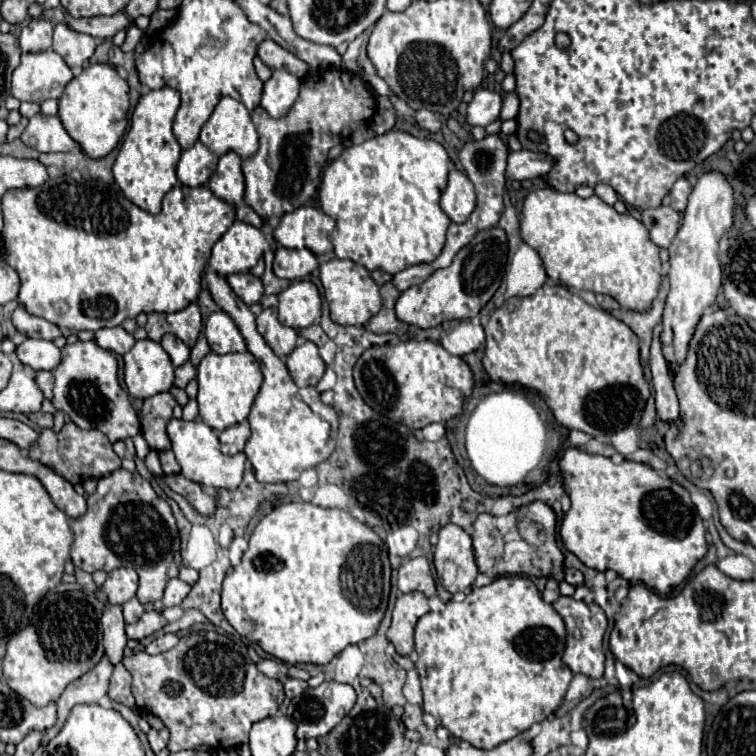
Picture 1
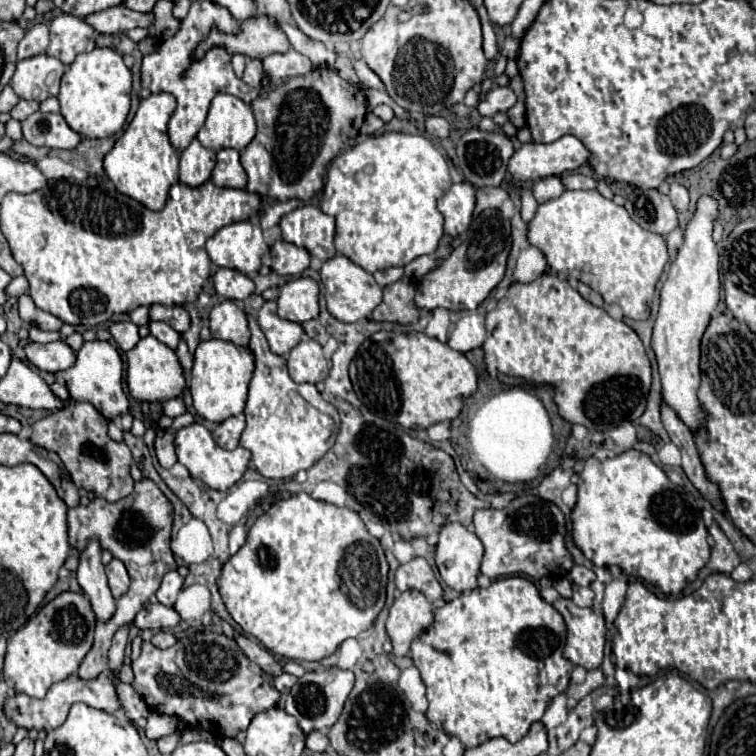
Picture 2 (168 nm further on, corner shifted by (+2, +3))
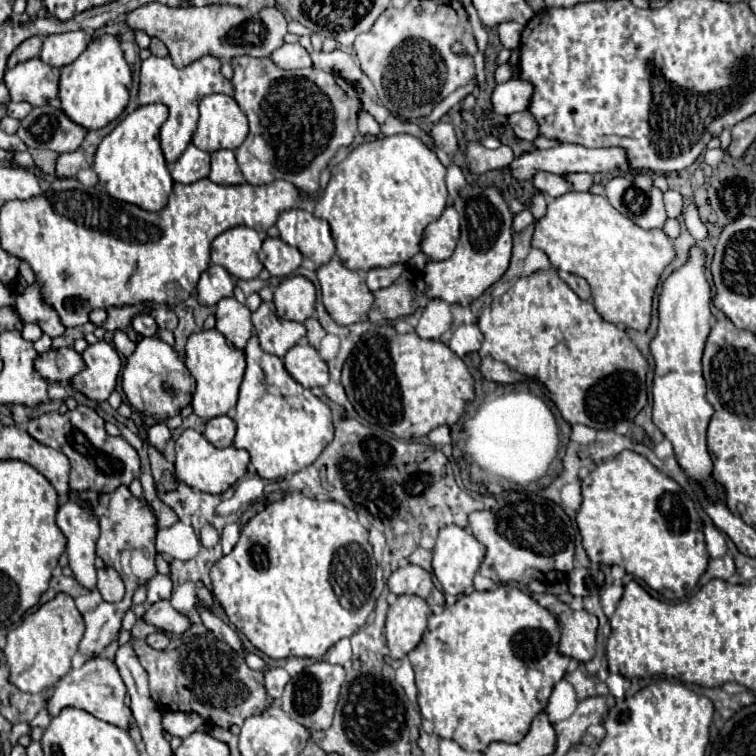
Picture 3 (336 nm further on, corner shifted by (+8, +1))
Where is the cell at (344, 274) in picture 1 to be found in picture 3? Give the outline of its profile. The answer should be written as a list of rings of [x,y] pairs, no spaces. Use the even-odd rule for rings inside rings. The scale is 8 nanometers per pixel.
[[[332,257],[318,271],[322,303],[340,325],[352,325],[366,317],[374,303],[374,295],[362,273],[346,269],[338,257]]]

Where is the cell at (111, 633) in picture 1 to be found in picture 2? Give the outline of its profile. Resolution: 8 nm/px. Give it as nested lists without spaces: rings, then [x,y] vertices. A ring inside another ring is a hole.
[[[90,539],[86,549],[80,553],[80,565],[76,579],[92,603],[92,609],[100,621],[108,621],[114,615],[114,597],[110,593],[104,565],[100,561],[102,549],[96,539]]]

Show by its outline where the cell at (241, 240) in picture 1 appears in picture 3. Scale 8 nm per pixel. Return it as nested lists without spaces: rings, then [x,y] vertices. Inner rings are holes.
[[[232,227],[212,241],[212,263],[224,267],[236,279],[254,279],[262,271],[258,251],[262,239],[252,227]]]

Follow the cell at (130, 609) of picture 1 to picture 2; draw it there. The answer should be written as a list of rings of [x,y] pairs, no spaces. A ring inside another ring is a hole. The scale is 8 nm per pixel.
[[[128,625],[120,627],[112,639],[112,647],[110,647],[110,655],[108,655],[108,667],[106,671],[102,671],[94,681],[82,681],[82,677],[78,675],[70,675],[68,679],[64,681],[58,681],[54,683],[46,697],[42,699],[34,699],[30,695],[24,695],[24,693],[18,693],[14,695],[12,699],[6,701],[4,709],[6,709],[6,715],[10,721],[14,721],[18,727],[26,727],[30,731],[40,731],[40,729],[46,729],[46,731],[52,731],[56,727],[60,727],[64,721],[66,721],[66,715],[68,715],[68,709],[72,703],[76,701],[82,701],[94,709],[100,709],[100,711],[106,711],[106,713],[116,713],[122,705],[120,705],[120,699],[116,695],[116,687],[114,687],[114,677],[116,673],[120,671],[122,667],[122,661],[124,661],[124,651],[126,651],[126,645],[128,645]]]

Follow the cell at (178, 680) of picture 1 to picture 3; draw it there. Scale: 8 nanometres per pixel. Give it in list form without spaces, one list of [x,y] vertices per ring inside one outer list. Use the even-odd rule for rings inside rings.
[[[210,633],[172,651],[156,651],[144,639],[132,641],[132,649],[148,673],[150,697],[164,711],[194,711],[204,721],[230,729],[232,725],[240,727],[250,715],[260,715],[270,703],[264,691],[264,675],[252,671],[244,657]]]

